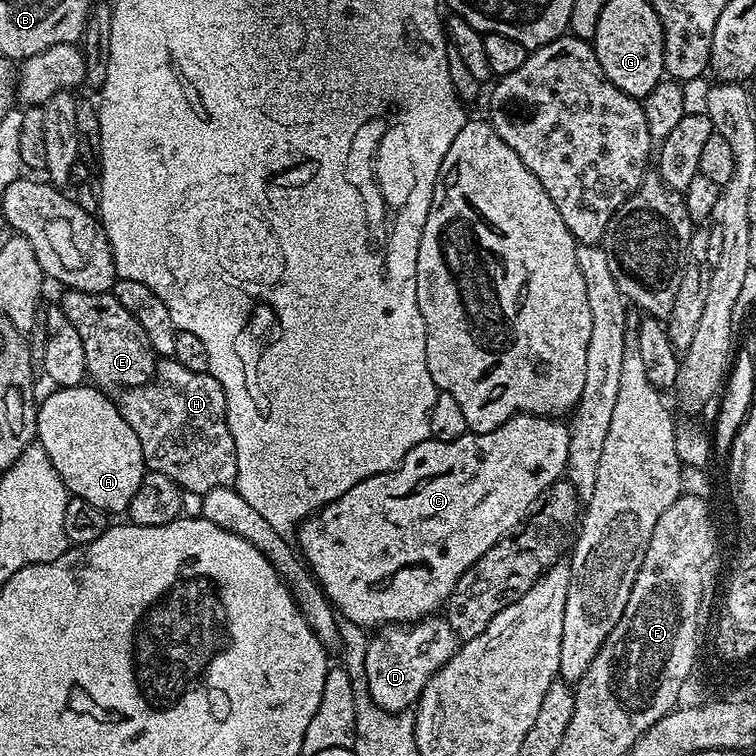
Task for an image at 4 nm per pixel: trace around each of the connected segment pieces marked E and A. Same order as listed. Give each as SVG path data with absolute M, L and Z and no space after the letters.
M69 288L65 296L58 300L58 307L70 318L70 326L82 338L82 350L86 354L86 376L93 385L104 390L123 390L153 379L158 363L155 350L146 338L146 330L138 326L137 320L130 318L130 310L118 302L111 291L84 293Z
M77 386L75 388L56 388L48 397L41 399L36 414L36 440L50 454L50 462L54 462L54 470L62 478L72 496L82 498L94 506L98 506L106 514L112 512L127 513L128 502L134 498L138 486L142 486L142 478L146 471L142 442L138 442L138 434L130 430L126 418L122 418L117 401L112 400L107 391L96 386Z

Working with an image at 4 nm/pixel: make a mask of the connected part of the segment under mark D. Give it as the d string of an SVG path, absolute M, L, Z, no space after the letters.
M433 614L411 624L381 627L375 635L366 650L369 692L373 701L388 712L407 713L419 701L428 679L456 653L456 632L447 618Z

